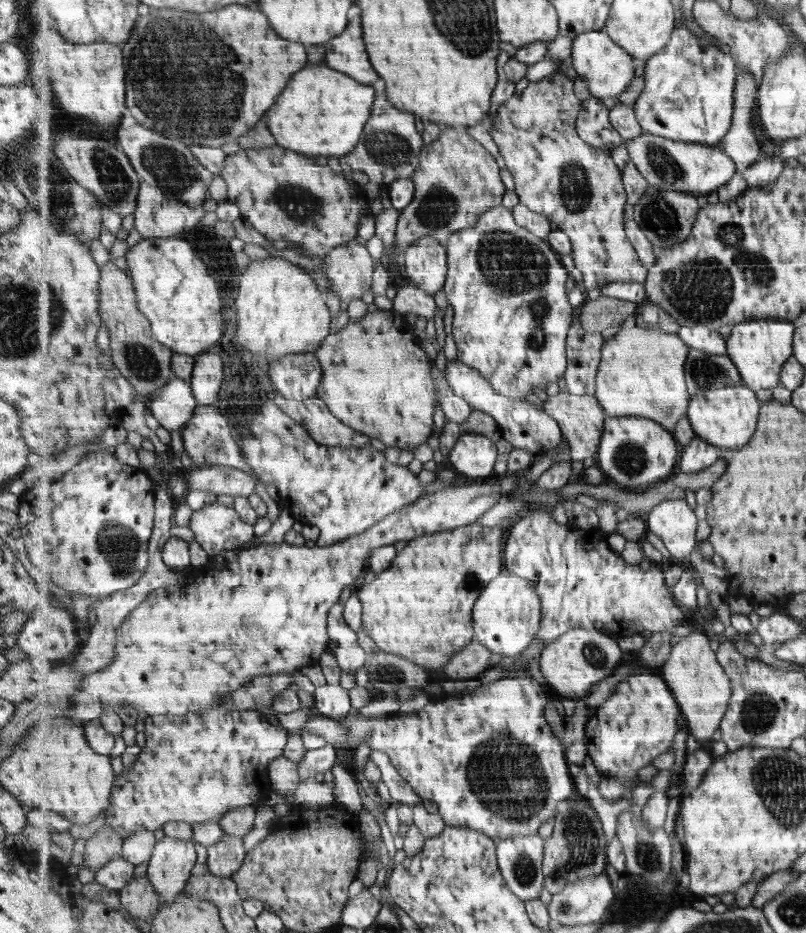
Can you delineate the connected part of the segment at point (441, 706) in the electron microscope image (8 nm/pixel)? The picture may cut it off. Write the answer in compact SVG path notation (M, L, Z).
M518 656L515 661L515 666L511 667L511 675L503 677L493 683L485 683L479 685L475 690L473 696L466 696L461 698L447 698L439 702L430 702L425 708L415 713L397 712L396 714L379 716L375 719L364 720L361 716L357 716L355 708L345 719L343 719L342 726L349 728L349 740L345 747L357 748L361 743L367 743L369 748L375 750L385 751L391 757L391 762L401 776L412 786L415 792L415 799L425 799L434 801L438 804L438 812L445 819L445 823L449 826L467 827L476 831L481 831L493 838L493 840L504 839L505 837L513 837L515 835L533 835L538 833L537 830L541 828L541 823L554 819L557 812L569 801L573 796L575 788L573 788L574 777L569 772L568 756L566 750L561 744L561 740L553 734L547 718L545 718L545 708L547 708L547 700L549 696L547 690L543 685L539 684L533 676L529 666L523 668L523 656Z

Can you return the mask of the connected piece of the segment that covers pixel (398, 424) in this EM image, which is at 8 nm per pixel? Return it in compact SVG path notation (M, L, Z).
M389 309L387 310L377 310L376 312L369 313L367 312L363 318L357 320L357 322L348 322L347 325L342 328L338 333L331 334L327 336L325 340L319 346L316 355L321 361L323 369L323 378L322 384L318 389L318 397L321 400L326 401L327 406L331 409L331 412L341 421L344 422L347 426L354 428L362 434L366 434L371 438L376 438L380 440L385 446L392 446L398 449L412 451L425 444L433 430L435 430L435 410L437 410L438 400L438 386L436 385L436 380L434 377L434 372L431 370L431 360L427 356L427 352L423 350L421 345L419 346L419 341L421 339L413 334L411 330L413 326L409 325L405 321L405 314L399 313L397 310Z

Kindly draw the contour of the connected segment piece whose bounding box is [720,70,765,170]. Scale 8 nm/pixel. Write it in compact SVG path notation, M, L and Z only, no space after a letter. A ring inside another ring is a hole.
M738 70L734 120L731 131L725 136L720 147L731 156L739 170L744 170L765 158L755 134L759 88L760 85L753 78L753 74Z

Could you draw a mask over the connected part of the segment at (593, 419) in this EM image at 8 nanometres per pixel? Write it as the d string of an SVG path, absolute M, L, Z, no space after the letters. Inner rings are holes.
M568 390L558 392L556 395L545 398L543 410L547 411L561 425L564 438L571 442L569 447L570 459L577 466L585 458L591 458L591 456L598 454L602 432L605 430L604 422L607 422L609 416L605 414L601 401L595 395L575 395Z

